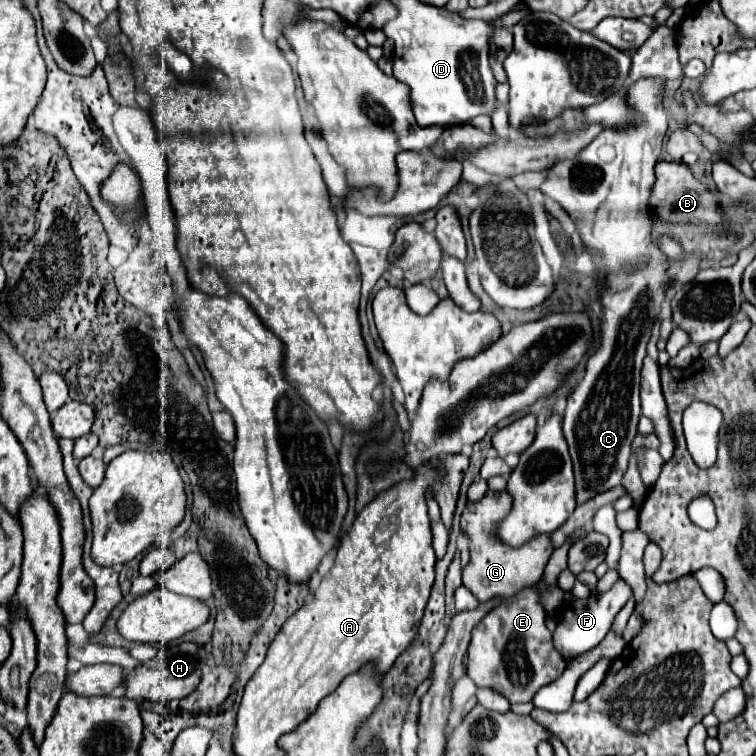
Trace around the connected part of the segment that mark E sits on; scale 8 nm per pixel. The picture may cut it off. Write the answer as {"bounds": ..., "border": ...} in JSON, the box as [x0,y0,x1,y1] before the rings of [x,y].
{"bounds":[467,526,587,704],"border":[[[587,526],[575,530],[565,540],[565,544],[551,554],[543,580],[537,586],[521,590],[519,594],[509,598],[509,602],[501,602],[473,628],[467,674],[477,686],[493,688],[511,704],[529,702],[541,686],[551,683],[562,674],[566,663],[553,646],[552,633],[545,624],[545,610],[539,604],[539,590],[549,584],[557,584],[557,574],[567,568],[567,550],[587,534]]]}

